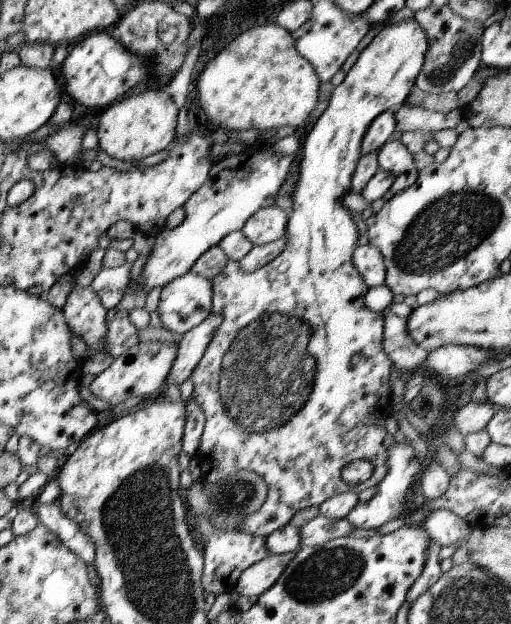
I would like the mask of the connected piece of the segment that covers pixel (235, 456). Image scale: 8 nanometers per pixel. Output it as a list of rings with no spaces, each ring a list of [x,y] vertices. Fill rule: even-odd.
[[[413,18],[391,23],[380,29],[368,45],[357,55],[355,63],[353,63],[349,71],[344,75],[341,83],[332,89],[331,97],[329,97],[325,111],[315,120],[315,123],[308,125],[306,130],[304,130],[305,133],[303,135],[305,135],[305,141],[303,141],[303,149],[301,149],[299,175],[290,195],[291,211],[289,211],[289,218],[287,218],[287,225],[285,225],[285,233],[283,236],[287,237],[287,243],[285,243],[283,251],[280,251],[279,255],[275,256],[275,259],[272,259],[263,267],[256,268],[255,271],[251,271],[248,275],[243,275],[237,263],[228,262],[225,263],[223,271],[219,271],[213,279],[210,279],[212,297],[210,312],[215,313],[215,315],[220,315],[221,323],[215,327],[215,333],[211,335],[211,341],[207,343],[201,359],[199,359],[189,376],[193,386],[190,398],[201,407],[203,417],[205,418],[197,452],[194,453],[193,457],[197,461],[197,465],[199,465],[199,478],[205,479],[209,483],[217,481],[224,474],[239,470],[252,471],[255,475],[259,475],[261,479],[264,479],[265,485],[267,486],[265,501],[263,501],[263,505],[255,513],[251,513],[251,515],[247,515],[247,517],[243,517],[239,521],[239,525],[237,525],[238,531],[245,531],[248,534],[265,537],[272,531],[281,529],[287,525],[289,519],[299,509],[313,506],[317,507],[328,497],[343,492],[352,491],[358,494],[363,489],[367,489],[367,487],[377,485],[387,473],[387,465],[385,465],[387,449],[383,447],[382,442],[385,433],[387,433],[384,422],[386,418],[389,418],[391,412],[389,375],[391,375],[392,363],[382,348],[382,314],[373,313],[373,311],[369,311],[363,305],[363,297],[365,297],[368,287],[357,271],[355,271],[355,267],[353,267],[353,262],[351,261],[353,251],[355,251],[355,247],[358,245],[357,226],[350,211],[343,207],[341,199],[343,199],[343,195],[349,192],[351,173],[353,173],[353,169],[355,169],[358,159],[361,156],[361,153],[359,153],[359,145],[361,145],[363,133],[365,133],[365,130],[369,127],[369,123],[377,115],[383,113],[385,110],[389,110],[390,107],[397,107],[405,102],[405,97],[409,95],[410,90],[414,86],[414,79],[419,73],[421,64],[423,63],[427,46],[425,31],[423,31],[423,28]],[[357,460],[371,463],[373,471],[371,471],[369,479],[366,479],[363,483],[357,485],[347,484],[341,479],[341,469],[349,462]]]

